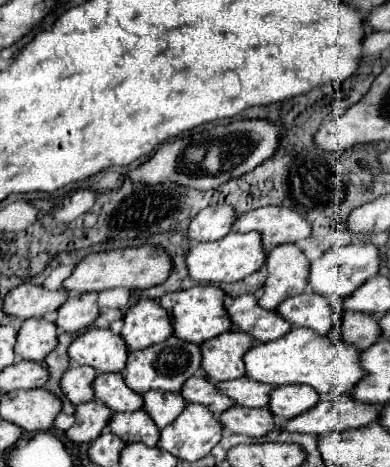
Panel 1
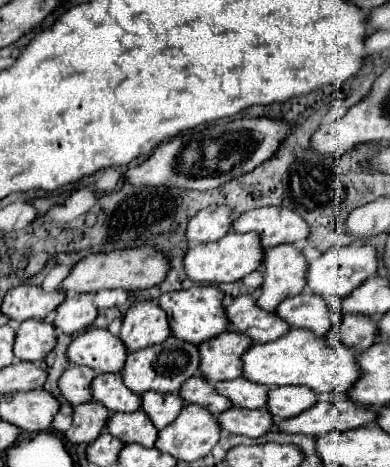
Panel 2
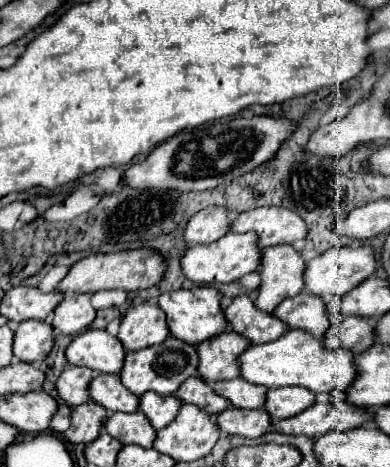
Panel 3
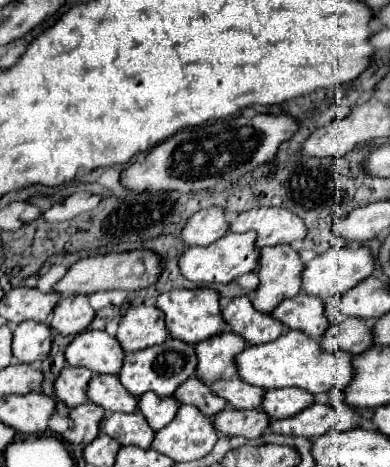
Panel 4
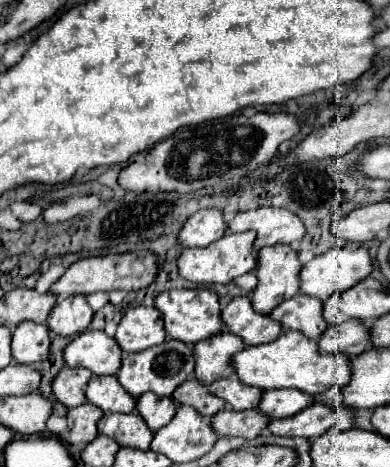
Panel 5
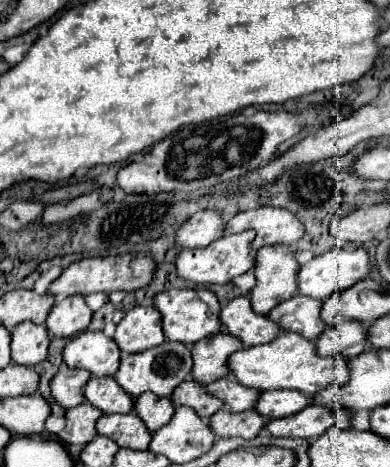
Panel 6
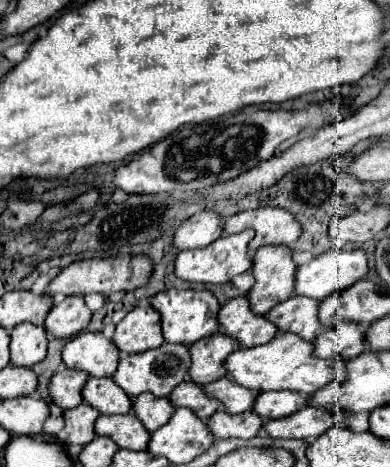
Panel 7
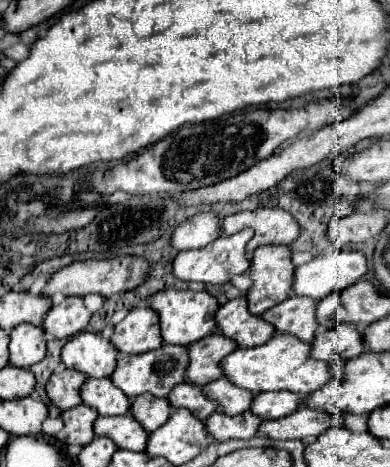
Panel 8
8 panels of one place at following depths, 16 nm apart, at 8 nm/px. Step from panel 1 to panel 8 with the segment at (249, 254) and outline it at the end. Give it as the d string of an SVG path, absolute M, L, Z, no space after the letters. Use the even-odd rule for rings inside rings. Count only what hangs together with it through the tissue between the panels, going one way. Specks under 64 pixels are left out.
M244 228L232 236L220 236L212 244L200 250L186 250L176 254L172 262L172 274L186 282L202 282L202 284L226 284L232 276L244 274L250 268L250 258L246 254L246 242L252 238L252 228Z

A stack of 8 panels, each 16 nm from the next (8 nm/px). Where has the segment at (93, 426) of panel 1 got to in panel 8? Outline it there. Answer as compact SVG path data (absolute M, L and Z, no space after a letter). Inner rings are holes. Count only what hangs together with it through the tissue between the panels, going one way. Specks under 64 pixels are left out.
M84 404L72 408L72 410L66 410L60 414L62 422L64 422L64 428L60 432L54 434L54 438L62 444L80 444L80 446L86 446L92 442L94 438L94 432L92 432L92 426L94 426L94 420L98 418L96 410L92 408L86 408Z

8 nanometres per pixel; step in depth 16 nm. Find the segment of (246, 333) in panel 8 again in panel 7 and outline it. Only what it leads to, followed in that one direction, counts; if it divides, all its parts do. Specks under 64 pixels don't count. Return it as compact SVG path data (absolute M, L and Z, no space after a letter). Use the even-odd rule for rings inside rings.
M234 298L226 302L218 310L218 324L222 332L240 342L242 348L252 348L258 344L266 344L276 336L276 330L268 320L258 314L252 314L246 298Z

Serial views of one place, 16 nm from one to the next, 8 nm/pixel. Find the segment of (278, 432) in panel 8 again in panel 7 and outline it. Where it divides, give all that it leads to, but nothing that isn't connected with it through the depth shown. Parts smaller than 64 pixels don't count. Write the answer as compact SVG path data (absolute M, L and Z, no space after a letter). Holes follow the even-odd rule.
M302 408L286 418L266 420L260 430L266 432L270 438L314 440L332 426L334 426L334 416L328 416L328 412L314 412L312 408Z

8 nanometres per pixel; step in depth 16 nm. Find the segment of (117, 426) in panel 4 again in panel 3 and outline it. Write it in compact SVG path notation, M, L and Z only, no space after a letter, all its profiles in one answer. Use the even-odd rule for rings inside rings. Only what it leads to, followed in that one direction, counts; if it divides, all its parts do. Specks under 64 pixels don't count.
M140 410L132 414L110 414L104 420L102 430L120 440L124 446L138 444L142 448L150 448L156 438L156 430L148 424L148 420L144 420L144 416L140 416Z

